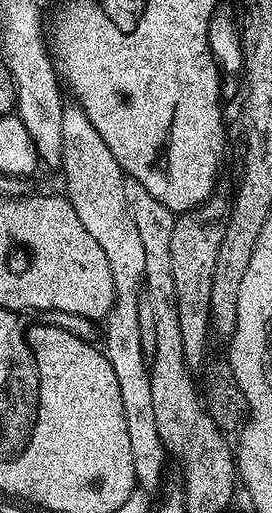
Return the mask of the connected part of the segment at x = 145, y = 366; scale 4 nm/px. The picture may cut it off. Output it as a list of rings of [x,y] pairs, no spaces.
[[[63,102],[60,125],[62,126],[60,129],[62,137],[60,169],[62,173],[66,173],[65,194],[70,204],[76,209],[76,217],[80,217],[80,225],[84,225],[84,229],[88,229],[88,233],[92,233],[92,238],[100,244],[100,249],[104,249],[104,254],[108,257],[108,265],[112,268],[112,285],[116,285],[114,304],[110,314],[104,320],[104,326],[106,326],[104,350],[112,369],[116,372],[116,381],[120,381],[120,401],[124,401],[124,425],[128,425],[128,441],[132,444],[132,465],[136,469],[136,483],[147,493],[153,493],[154,490],[157,492],[163,486],[162,474],[166,471],[166,463],[168,464],[168,452],[160,441],[160,433],[156,433],[156,416],[152,409],[150,365],[144,357],[144,349],[140,343],[140,301],[144,295],[144,244],[140,241],[136,221],[132,221],[132,213],[124,193],[124,181],[127,176],[122,166],[116,161],[116,157],[112,157],[112,149],[104,145],[104,137],[96,133],[96,125],[88,121],[88,113],[84,113],[84,109],[78,102]]]

